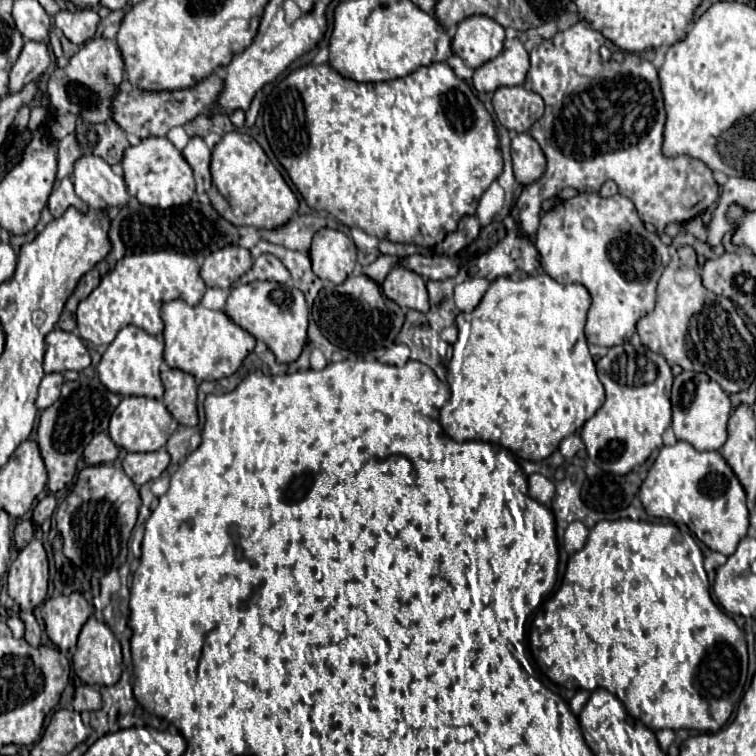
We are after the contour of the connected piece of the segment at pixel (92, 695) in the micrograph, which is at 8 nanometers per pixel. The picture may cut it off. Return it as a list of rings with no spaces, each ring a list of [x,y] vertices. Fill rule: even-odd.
[[[81,684],[75,688],[73,698],[73,709],[75,712],[93,712],[93,710],[99,710],[101,708],[101,694],[92,686],[87,684]]]

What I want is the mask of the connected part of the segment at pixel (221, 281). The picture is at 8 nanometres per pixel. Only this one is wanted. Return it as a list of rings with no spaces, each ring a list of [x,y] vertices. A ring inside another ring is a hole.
[[[227,246],[209,254],[201,266],[201,278],[207,286],[227,290],[253,266],[249,250],[239,246]]]

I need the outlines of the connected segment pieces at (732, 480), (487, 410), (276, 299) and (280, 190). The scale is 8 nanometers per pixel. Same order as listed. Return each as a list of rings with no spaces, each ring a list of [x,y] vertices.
[[[683,440],[659,450],[655,464],[639,488],[639,500],[647,514],[687,524],[703,544],[725,556],[733,554],[737,540],[749,528],[747,496],[731,466],[719,452],[697,452]]]
[[[545,272],[537,274],[537,276],[527,276],[521,280],[511,280],[511,278],[493,280],[489,290],[485,292],[483,300],[479,302],[479,306],[471,313],[459,314],[455,320],[458,338],[452,346],[453,354],[449,366],[447,366],[446,380],[451,391],[451,397],[449,402],[441,408],[441,416],[439,416],[439,424],[447,432],[447,436],[451,436],[457,442],[465,442],[465,440],[481,440],[481,442],[491,442],[491,444],[497,442],[499,446],[511,450],[515,456],[519,456],[523,460],[543,460],[559,448],[559,442],[563,438],[575,434],[585,424],[585,420],[589,420],[605,402],[605,390],[597,378],[595,362],[593,362],[593,356],[589,354],[587,340],[583,334],[589,306],[591,306],[591,296],[589,296],[585,286],[581,286],[581,284],[569,284],[569,286],[559,284],[551,276],[547,276]]]
[[[249,282],[239,284],[231,290],[225,310],[223,310],[237,326],[247,330],[255,340],[267,344],[267,348],[275,354],[277,362],[295,362],[301,354],[301,348],[307,340],[307,302],[303,292],[277,282]]]
[[[227,132],[221,142],[215,144],[211,154],[211,184],[215,190],[209,194],[213,206],[237,226],[275,228],[289,222],[299,208],[297,196],[287,186],[281,172],[271,164],[257,140],[243,132]]]

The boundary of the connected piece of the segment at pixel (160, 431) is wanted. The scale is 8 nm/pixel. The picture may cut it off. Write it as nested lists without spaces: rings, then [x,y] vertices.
[[[125,396],[111,416],[109,436],[119,448],[125,448],[127,452],[155,452],[157,448],[165,446],[169,438],[167,430],[169,424],[171,424],[171,414],[167,412],[161,400],[143,398],[143,396]]]

